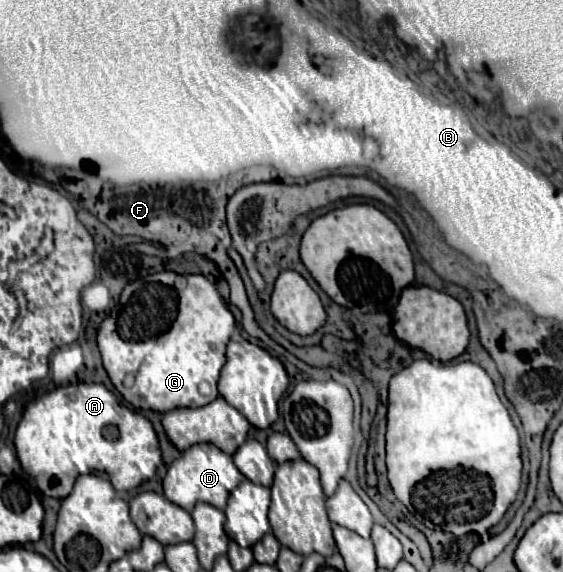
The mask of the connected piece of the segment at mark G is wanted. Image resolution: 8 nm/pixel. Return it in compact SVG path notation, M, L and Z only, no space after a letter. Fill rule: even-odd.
M161 271L125 285L117 307L99 325L97 345L111 383L127 403L137 409L167 413L177 407L207 405L219 397L219 371L225 365L225 347L233 329L235 319L211 281L203 275L177 275L173 271Z

